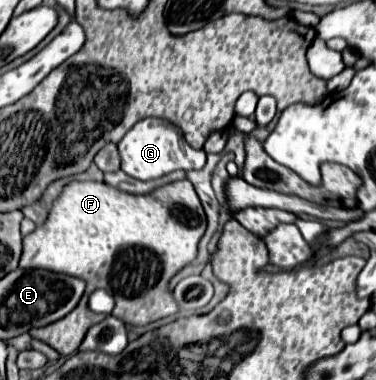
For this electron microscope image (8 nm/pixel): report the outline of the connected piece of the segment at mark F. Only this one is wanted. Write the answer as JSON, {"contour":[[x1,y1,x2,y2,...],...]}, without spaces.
{"contour":[[187,178,165,184,165,202,159,200,155,194,145,194,145,196,127,194,105,182,69,182,63,188,61,196,53,202,53,208,51,208,45,224,37,226,31,234,23,237,23,256,21,256,19,266,23,270,45,268,45,270,85,278,87,294,83,296,79,306,71,314,67,314,59,322,53,322,45,328,29,330,29,334,33,338,39,338,41,342,53,346,63,356,77,352,87,330,93,324,107,318,107,314,97,314,97,312,89,310,87,298,97,288,111,292,111,296,115,298,115,308,113,308,111,316,121,318,123,322,129,322,133,326,145,326,149,322,155,322,159,318,179,312,179,306,177,306,175,298,171,298,167,284,181,268,185,268,187,264,191,264,195,260,197,244,199,244,201,236,205,234,205,228,207,228,207,218,205,218,203,206,199,202,199,196,197,196,193,184]]}

